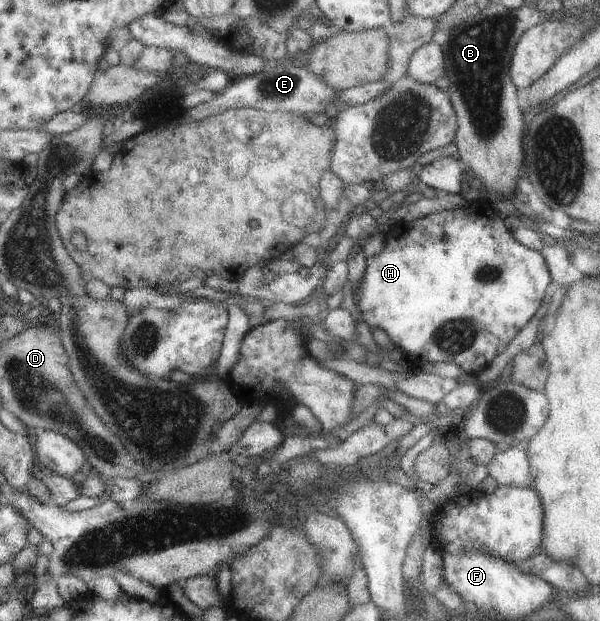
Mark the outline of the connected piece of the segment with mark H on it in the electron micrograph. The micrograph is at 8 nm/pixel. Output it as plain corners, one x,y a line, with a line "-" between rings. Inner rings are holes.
468,207
466,209
455,209
455,210
442,210
436,211
436,213
429,213
427,216
420,217
420,219
415,219
414,221
409,221
406,223
405,221
401,222
393,222
388,226
387,233
384,233
384,246
383,250
378,254
373,255
372,257
368,257
364,262
364,275
362,275
362,281
360,281
360,285
358,285
358,291
356,291
356,295
353,296
353,303
355,307
359,311
359,317
367,323
368,327
378,328
384,331
391,343
398,347
400,351
405,355
406,361
410,364
408,369
413,371
413,366
417,366
423,364
424,362
436,363
439,361
454,363
454,365
458,365
460,367
460,371
468,374
476,375
477,372
484,368
489,361
491,361
498,353
504,351
504,348
510,342
510,340
515,336
515,333
520,331
520,328
523,327
527,321
530,321
532,315
536,312
536,309
540,307
542,301
547,299
550,289
550,274
548,274
548,269
546,268
546,264
544,263
544,259
542,255
538,251
534,251
529,249
528,247
524,247
524,245
520,245
518,241
514,241
514,237
509,229
506,229
506,225
502,222
503,219
498,218
496,214
492,214
491,216
482,215
482,211
478,214
478,211
468,211

